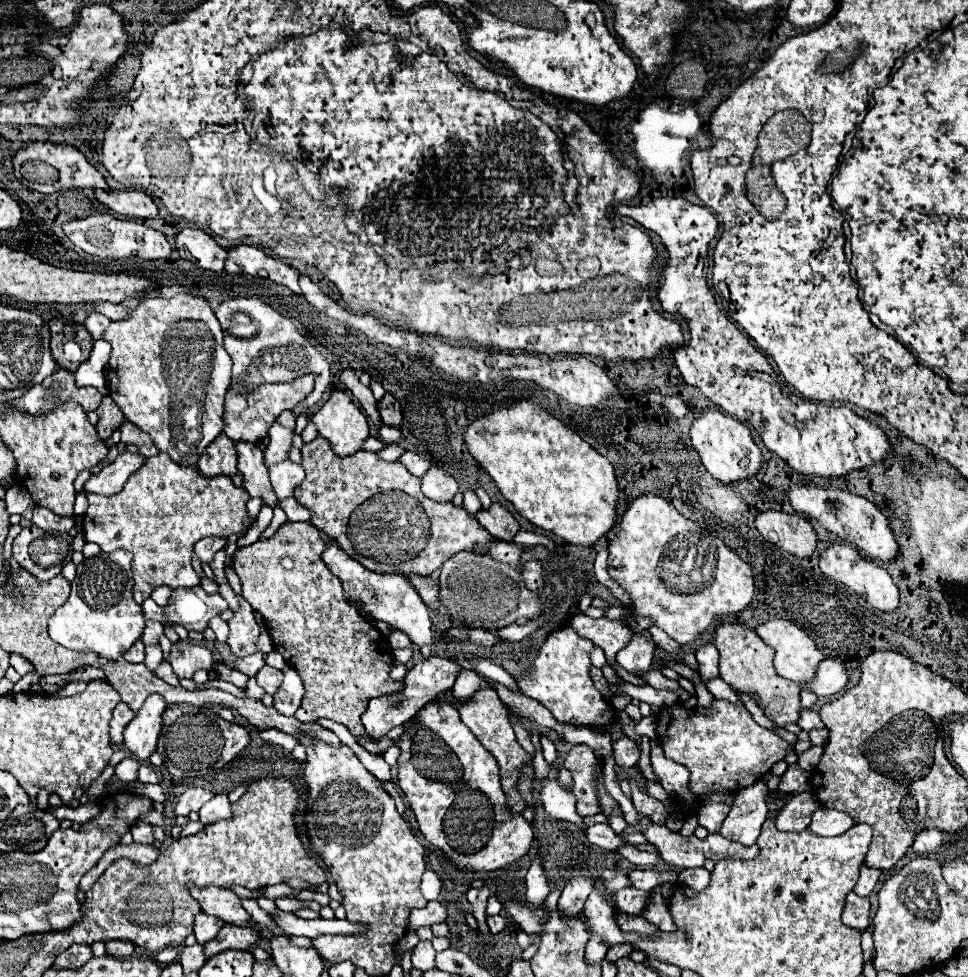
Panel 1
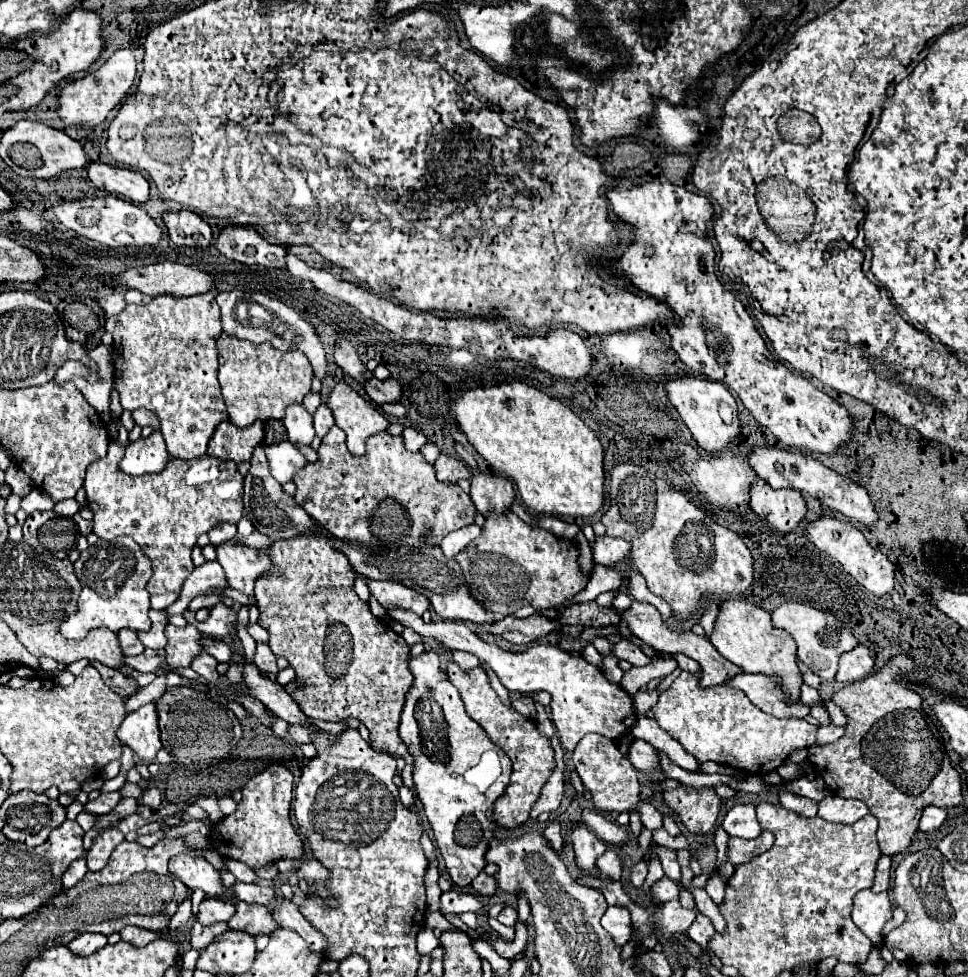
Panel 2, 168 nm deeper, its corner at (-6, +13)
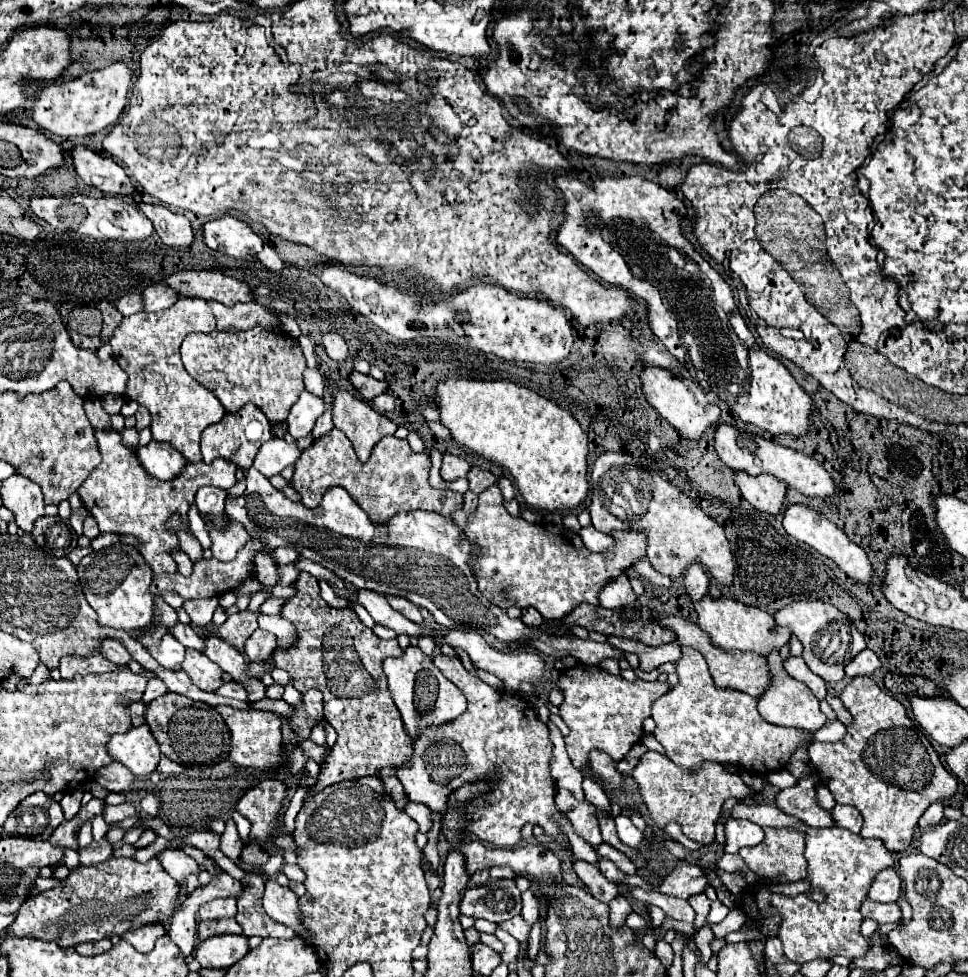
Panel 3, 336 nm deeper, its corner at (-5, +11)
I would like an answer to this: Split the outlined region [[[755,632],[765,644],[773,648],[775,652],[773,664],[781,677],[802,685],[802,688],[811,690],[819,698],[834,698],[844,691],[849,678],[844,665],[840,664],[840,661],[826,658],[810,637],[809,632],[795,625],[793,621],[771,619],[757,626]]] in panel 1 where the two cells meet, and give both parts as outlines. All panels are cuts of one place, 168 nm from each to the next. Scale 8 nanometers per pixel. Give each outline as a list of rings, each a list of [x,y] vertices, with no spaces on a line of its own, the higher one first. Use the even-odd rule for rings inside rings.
[[[771,619],[769,622],[764,622],[755,628],[757,636],[771,646],[775,652],[774,667],[781,677],[796,682],[802,685],[814,678],[817,665],[821,660],[826,658],[826,655],[821,652],[815,641],[810,637],[809,632],[801,629],[799,625],[795,625],[793,621],[784,619]]]
[[[825,658],[817,665],[814,678],[802,683],[802,688],[811,690],[819,698],[834,698],[844,691],[848,678],[849,675],[840,661]]]

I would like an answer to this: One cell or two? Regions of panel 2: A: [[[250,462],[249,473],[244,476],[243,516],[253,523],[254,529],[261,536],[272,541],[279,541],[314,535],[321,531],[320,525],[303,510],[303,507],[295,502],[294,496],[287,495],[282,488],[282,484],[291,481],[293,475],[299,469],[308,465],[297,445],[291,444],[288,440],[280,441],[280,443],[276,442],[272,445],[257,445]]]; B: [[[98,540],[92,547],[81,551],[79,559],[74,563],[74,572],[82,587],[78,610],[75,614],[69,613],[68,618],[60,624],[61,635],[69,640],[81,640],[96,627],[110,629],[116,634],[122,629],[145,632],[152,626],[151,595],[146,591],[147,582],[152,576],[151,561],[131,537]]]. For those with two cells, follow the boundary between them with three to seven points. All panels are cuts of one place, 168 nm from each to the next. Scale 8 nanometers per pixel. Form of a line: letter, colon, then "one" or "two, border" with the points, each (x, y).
A: two, border (264, 444), (263, 452), (268, 462), (269, 472), (281, 484)
B: one

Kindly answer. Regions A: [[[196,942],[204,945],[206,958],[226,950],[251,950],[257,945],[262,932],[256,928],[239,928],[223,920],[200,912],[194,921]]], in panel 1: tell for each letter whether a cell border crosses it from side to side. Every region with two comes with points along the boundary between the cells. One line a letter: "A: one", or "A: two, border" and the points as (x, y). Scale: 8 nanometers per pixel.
A: two, border (225, 924), (220, 928), (217, 935), (203, 944)

